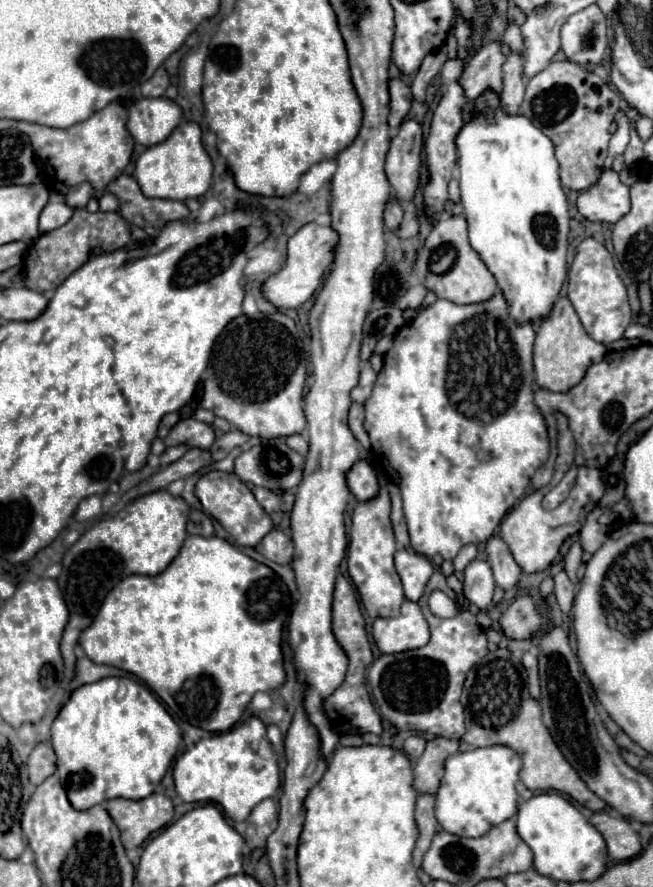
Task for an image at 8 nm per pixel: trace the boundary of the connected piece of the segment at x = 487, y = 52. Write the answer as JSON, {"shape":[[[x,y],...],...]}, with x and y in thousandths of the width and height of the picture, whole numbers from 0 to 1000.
{"shape":[[[750,46],[747,51],[738,51],[729,62],[723,62],[714,71],[714,78],[704,87],[704,96],[711,98],[717,118],[711,123],[711,136],[720,134],[723,130],[723,118],[726,112],[741,103],[741,100],[757,100],[769,103],[769,73],[775,69],[775,62],[769,60],[766,46]]]}

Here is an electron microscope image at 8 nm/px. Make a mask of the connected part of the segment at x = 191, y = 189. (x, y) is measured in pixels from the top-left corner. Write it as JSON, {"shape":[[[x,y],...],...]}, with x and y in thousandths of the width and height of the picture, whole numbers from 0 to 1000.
{"shape":[[[282,136],[260,150],[254,159],[227,166],[208,182],[205,200],[211,202],[211,209],[224,222],[282,227],[288,222],[312,220],[325,204],[325,182],[309,166],[303,139]]]}

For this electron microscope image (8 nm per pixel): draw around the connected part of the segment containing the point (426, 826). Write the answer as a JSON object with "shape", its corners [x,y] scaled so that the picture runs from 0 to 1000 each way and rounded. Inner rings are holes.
{"shape":[[[643,896],[637,903],[637,928],[643,944],[634,955],[634,977],[643,980],[646,966],[655,959],[655,953],[662,950],[662,944],[671,937],[671,928],[665,921],[665,896]]]}

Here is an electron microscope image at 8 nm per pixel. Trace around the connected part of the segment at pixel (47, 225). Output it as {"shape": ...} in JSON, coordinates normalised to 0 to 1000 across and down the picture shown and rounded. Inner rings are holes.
{"shape":[[[80,218],[74,231],[61,240],[61,263],[74,263],[80,258],[89,258],[110,245],[113,236],[107,236],[98,229],[98,222],[92,218]]]}

